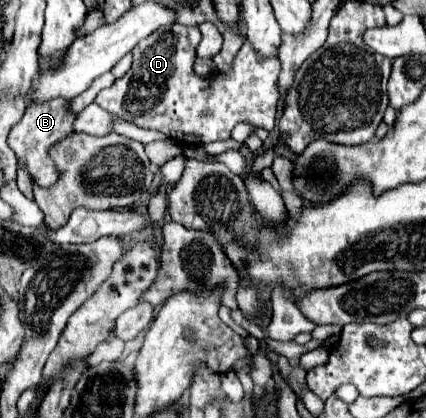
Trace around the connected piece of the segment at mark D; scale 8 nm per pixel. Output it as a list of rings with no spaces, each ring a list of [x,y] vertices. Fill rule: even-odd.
[[[171,24],[159,28],[151,38],[141,40],[133,50],[131,70],[111,88],[101,90],[95,104],[121,120],[133,122],[139,128],[163,132],[167,138],[185,144],[207,144],[229,140],[229,134],[239,122],[273,130],[279,90],[279,60],[263,58],[246,41],[227,72],[201,78],[193,72],[195,48],[201,42],[197,26]],[[219,92],[219,96],[215,96]]]

